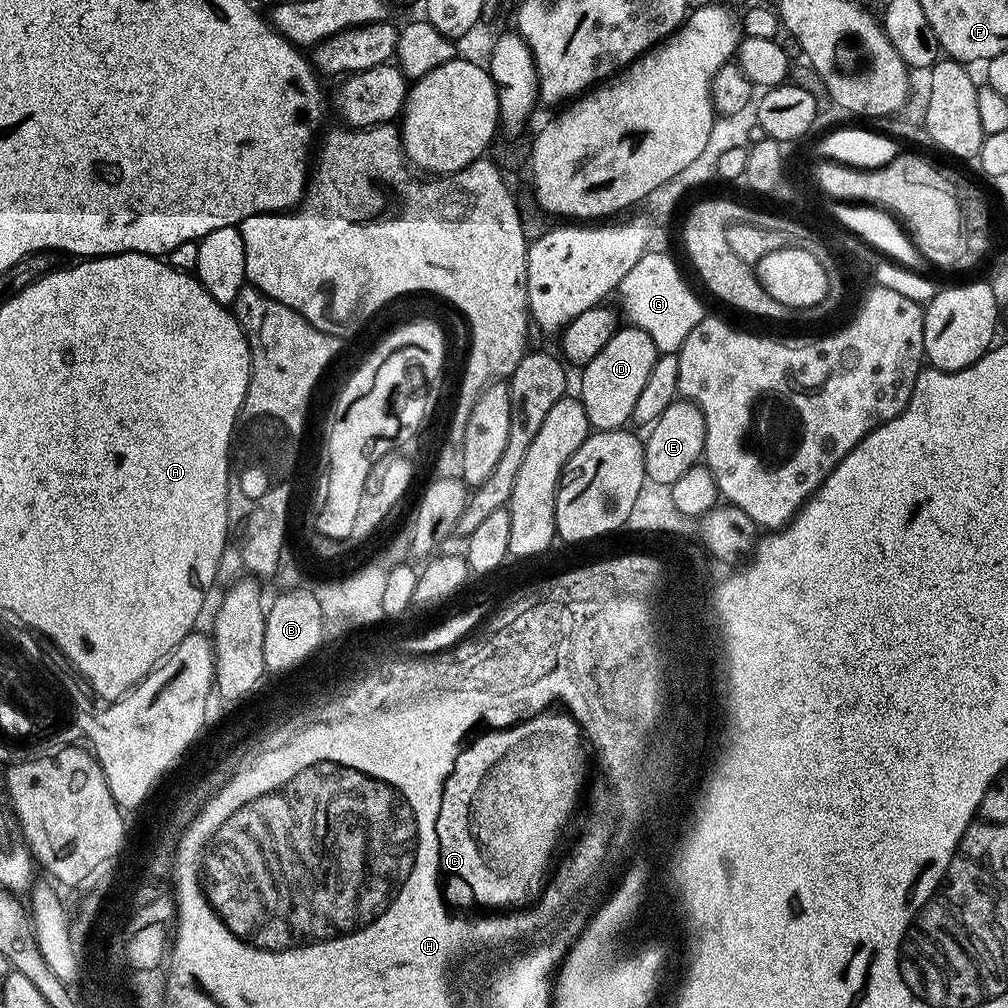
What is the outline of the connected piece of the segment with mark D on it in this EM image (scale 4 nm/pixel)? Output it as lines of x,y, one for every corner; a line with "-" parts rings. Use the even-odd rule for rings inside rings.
620,326
610,342
594,354
592,361
583,365
578,398
584,404
586,418
593,429
608,432
612,428
624,428
631,421
634,402
638,402
638,394
642,394
642,386
646,386
650,370
654,370
657,355
654,342
644,330

